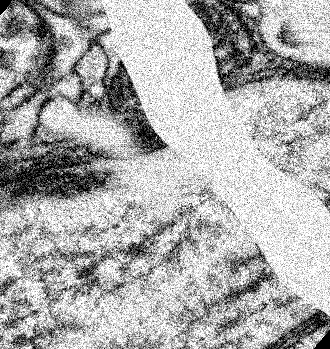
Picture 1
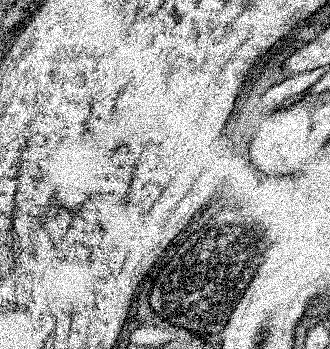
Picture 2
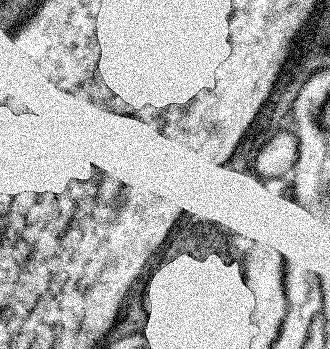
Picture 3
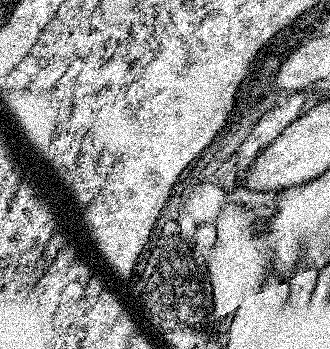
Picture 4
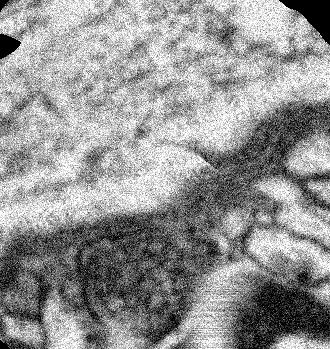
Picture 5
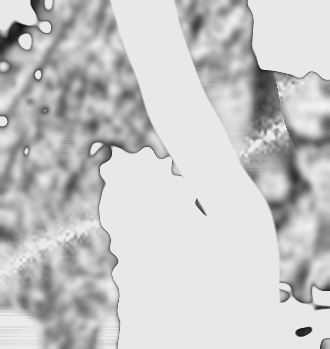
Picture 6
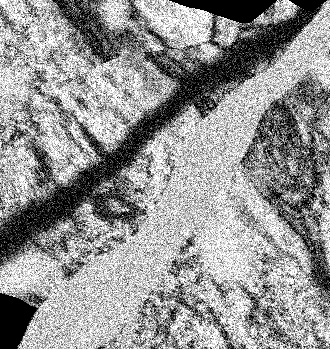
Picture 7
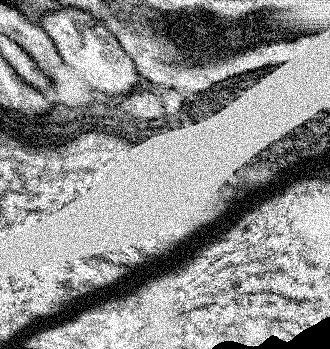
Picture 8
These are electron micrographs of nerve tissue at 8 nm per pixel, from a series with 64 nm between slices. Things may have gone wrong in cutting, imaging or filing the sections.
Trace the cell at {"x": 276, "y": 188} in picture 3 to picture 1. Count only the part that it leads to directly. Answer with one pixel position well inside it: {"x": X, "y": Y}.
{"x": 72, "y": 87}

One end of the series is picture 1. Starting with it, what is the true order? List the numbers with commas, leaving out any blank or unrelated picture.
1, 7, 3, 4, 2, 6, 8, 5

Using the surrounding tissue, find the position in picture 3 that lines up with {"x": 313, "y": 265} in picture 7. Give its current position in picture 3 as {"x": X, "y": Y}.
{"x": 99, "y": 335}

